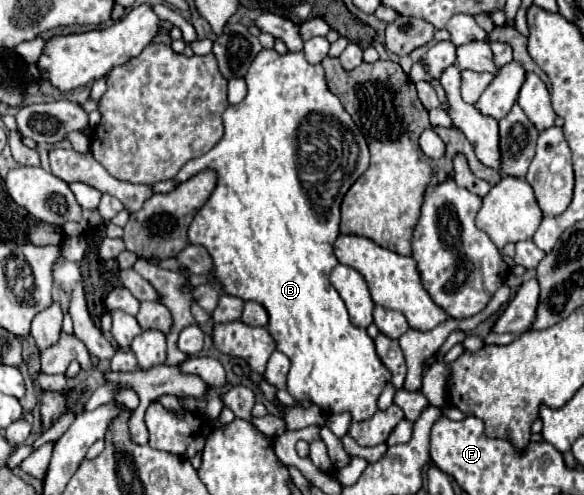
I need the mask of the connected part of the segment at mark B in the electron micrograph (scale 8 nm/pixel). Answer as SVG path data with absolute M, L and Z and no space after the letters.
M262 49L258 53L258 57L252 61L252 65L250 65L250 69L246 73L246 85L248 85L248 95L244 97L244 101L238 103L238 105L230 105L224 111L224 115L222 115L222 119L224 119L224 135L222 135L222 139L208 153L204 153L202 157L188 161L180 169L180 173L176 175L178 181L188 181L190 177L194 177L196 173L200 173L204 169L214 169L218 173L218 185L216 185L212 197L206 201L206 205L194 217L194 221L190 225L190 231L188 231L188 239L190 239L190 243L204 245L208 249L208 253L214 259L214 273L222 281L224 291L228 295L234 295L234 297L240 297L240 299L258 301L266 309L266 313L270 317L268 331L276 339L278 351L284 353L290 359L290 363L292 363L290 373L288 373L288 393L294 395L300 401L308 399L308 401L316 403L322 411L328 411L330 415L348 413L352 423L368 421L368 419L372 419L372 413L376 413L376 409L378 409L376 407L378 395L390 383L390 373L382 365L382 361L378 359L376 349L374 349L374 341L368 337L366 329L358 329L358 327L354 327L350 323L344 301L340 299L338 291L328 281L330 271L338 265L338 259L334 257L334 241L340 235L340 203L342 203L346 191L354 185L354 181L370 165L370 153L368 153L366 139L360 133L360 129L356 127L356 123L352 121L352 117L342 107L342 103L338 101L338 97L328 91L326 81L324 81L322 65L310 65L304 59L304 53L278 55L274 49Z

